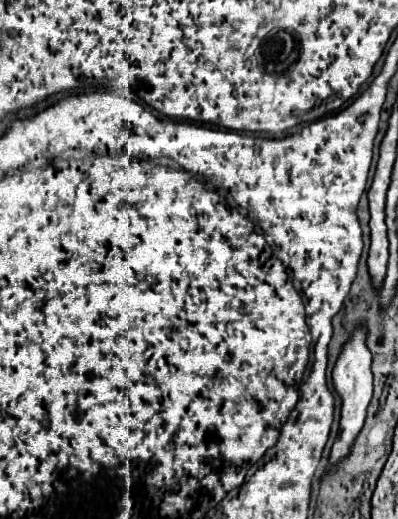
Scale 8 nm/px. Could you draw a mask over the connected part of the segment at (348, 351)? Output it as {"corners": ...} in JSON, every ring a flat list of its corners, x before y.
{"corners":[[358,328,350,342,344,346,336,366,334,366,334,372,332,372,332,380,334,380,334,388,336,392,340,394,342,398,342,418,340,418,340,434,332,446,332,452,330,452,330,468,332,466,338,466,348,454,350,454,350,448,354,444,354,440,358,438,362,426,364,426,364,420,366,420,366,410,368,410,368,404,372,400,372,372,370,372,370,364,372,364,372,356,364,344,364,328]]}

